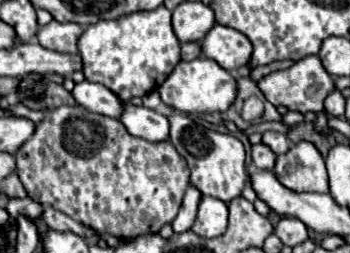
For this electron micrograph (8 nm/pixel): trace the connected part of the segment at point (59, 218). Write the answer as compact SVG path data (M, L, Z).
M44 206L44 210L42 210L42 220L44 220L52 230L60 230L60 232L66 232L66 230L68 230L68 232L74 232L74 234L78 234L78 236L92 236L92 234L96 234L94 230L82 226L80 222L74 222L70 216L66 216L66 214L50 208L50 206Z

